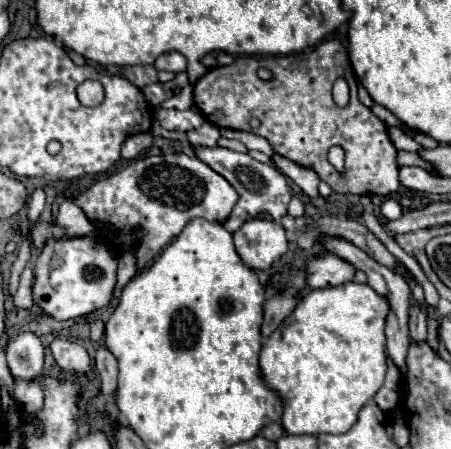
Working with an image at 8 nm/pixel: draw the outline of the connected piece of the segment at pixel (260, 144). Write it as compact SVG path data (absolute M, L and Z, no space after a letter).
M221 128L221 136L225 136L225 138L237 138L237 140L241 140L247 148L253 148L253 150L259 150L259 152L263 152L263 154L267 154L267 156L273 156L271 144L269 144L265 138L257 136L257 134L241 132L241 130L231 130L231 128Z

